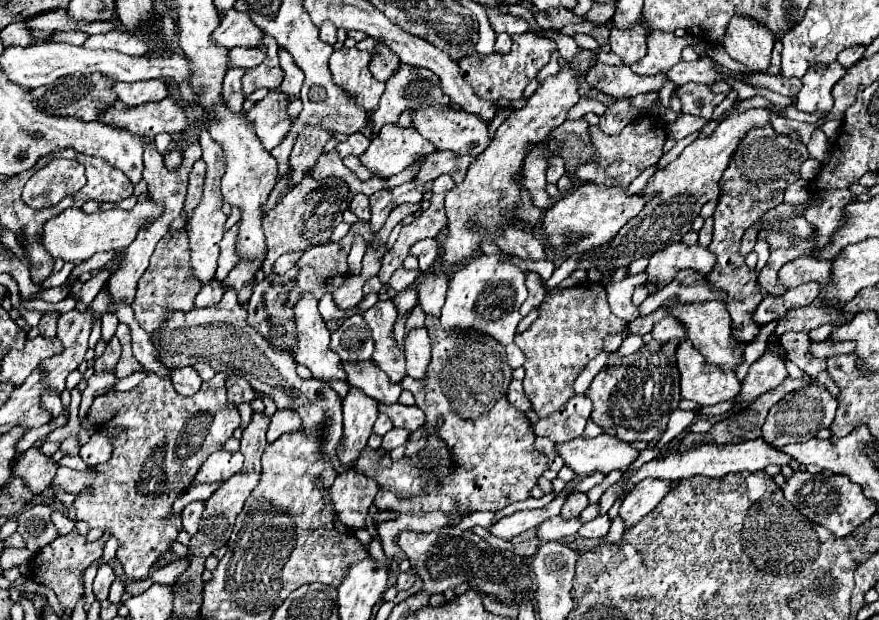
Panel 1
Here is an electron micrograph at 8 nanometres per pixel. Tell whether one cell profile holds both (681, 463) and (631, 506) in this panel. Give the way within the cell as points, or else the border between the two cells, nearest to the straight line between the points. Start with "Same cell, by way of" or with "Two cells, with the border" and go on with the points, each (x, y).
Two cells, with the border (624, 494), (628, 494), (630, 491), (632, 491), (632, 489), (638, 483), (640, 483), (641, 480), (654, 478), (670, 481)

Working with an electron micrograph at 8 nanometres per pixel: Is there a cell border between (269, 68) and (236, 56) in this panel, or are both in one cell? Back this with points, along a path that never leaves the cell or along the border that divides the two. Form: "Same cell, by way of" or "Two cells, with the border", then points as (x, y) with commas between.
Two cells, with the border (245, 69), (254, 68), (255, 66), (261, 64), (261, 62), (263, 62), (263, 60), (265, 59), (265, 49), (260, 49), (257, 47)

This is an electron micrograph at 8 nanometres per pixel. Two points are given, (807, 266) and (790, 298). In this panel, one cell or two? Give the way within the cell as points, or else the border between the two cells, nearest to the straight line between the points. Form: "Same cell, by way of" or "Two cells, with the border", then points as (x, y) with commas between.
Two cells, with the border (786, 289), (791, 289), (800, 286), (801, 284), (809, 283), (810, 281), (817, 281), (822, 285)

